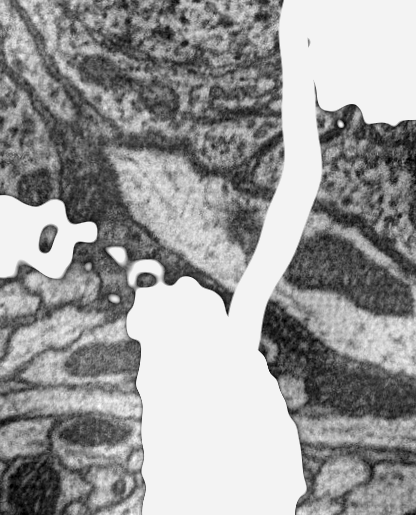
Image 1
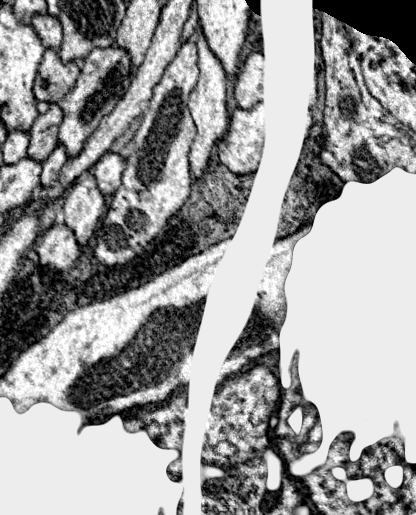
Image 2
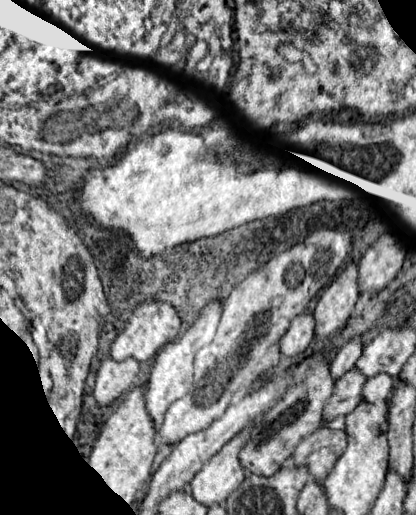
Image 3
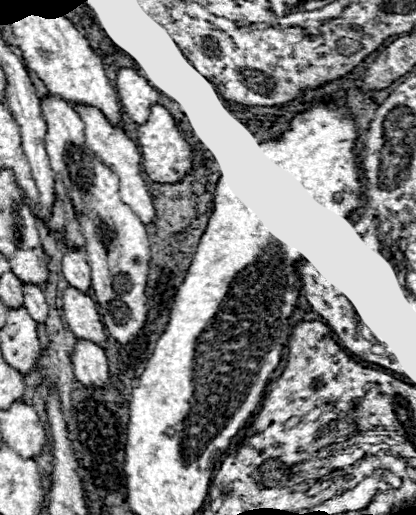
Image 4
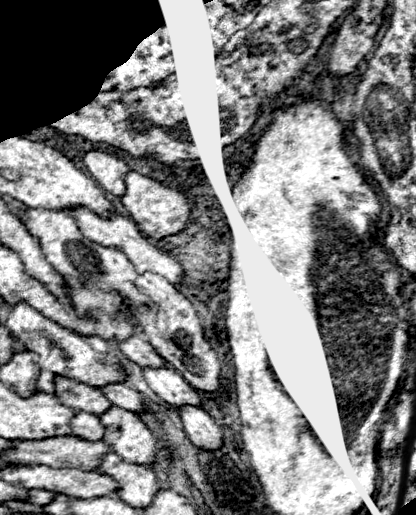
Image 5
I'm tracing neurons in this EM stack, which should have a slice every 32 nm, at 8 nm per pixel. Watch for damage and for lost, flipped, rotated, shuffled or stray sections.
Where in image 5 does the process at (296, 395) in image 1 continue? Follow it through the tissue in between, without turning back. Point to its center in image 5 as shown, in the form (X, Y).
(202, 430)

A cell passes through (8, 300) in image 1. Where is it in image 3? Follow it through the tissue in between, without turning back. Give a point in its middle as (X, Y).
(115, 378)

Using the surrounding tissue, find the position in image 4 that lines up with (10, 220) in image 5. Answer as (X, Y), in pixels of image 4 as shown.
(25, 93)

